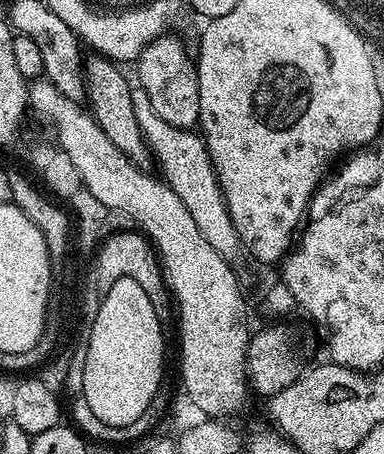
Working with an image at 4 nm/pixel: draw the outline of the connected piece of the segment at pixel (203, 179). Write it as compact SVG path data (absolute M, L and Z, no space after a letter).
M141 87L134 89L132 107L136 109L136 119L140 125L142 137L150 148L153 160L159 165L160 176L167 185L180 195L180 203L188 207L188 215L192 215L196 227L200 227L200 235L212 243L212 247L224 260L233 262L234 256L240 253L236 227L232 225L232 215L228 215L226 200L214 171L206 142L197 132L188 129L177 129L170 123L164 123L156 111L152 111L152 103L148 103L148 95Z

